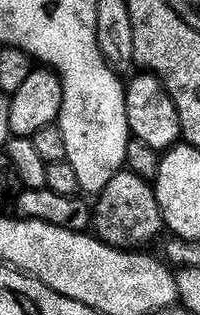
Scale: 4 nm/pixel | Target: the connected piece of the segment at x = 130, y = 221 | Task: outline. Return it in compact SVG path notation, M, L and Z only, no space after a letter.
M115 172L97 192L92 204L92 232L108 246L138 250L149 240L156 239L163 228L162 211L158 208L151 181L140 178L135 172Z

